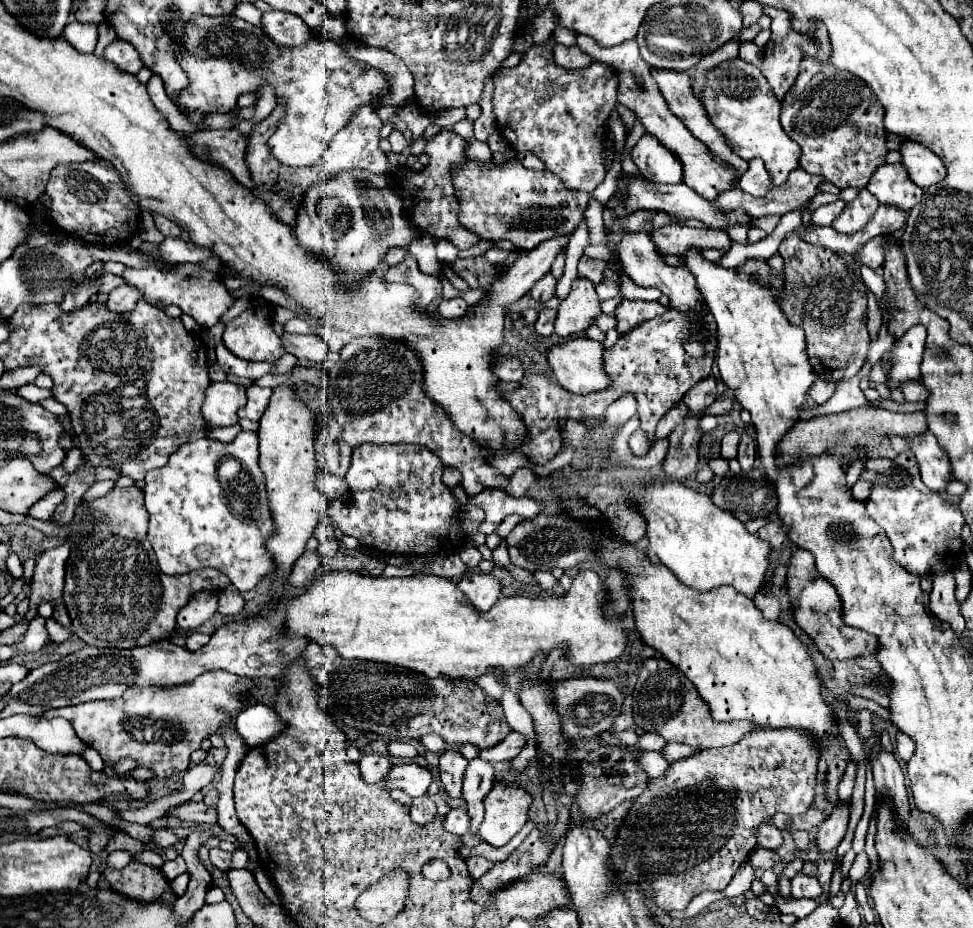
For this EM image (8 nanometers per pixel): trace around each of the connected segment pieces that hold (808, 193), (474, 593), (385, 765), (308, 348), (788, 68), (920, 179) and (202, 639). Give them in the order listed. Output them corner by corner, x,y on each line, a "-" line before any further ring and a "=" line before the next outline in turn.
796,168
790,172
788,182
782,186
774,186
764,198
754,198
740,188
722,192
718,200
714,202
722,210
730,212
734,208
744,208
748,214
762,218
770,214
784,216
786,212
792,212
812,200
818,194
818,186
824,182
822,176
812,176
804,168
=
472,572
474,576
464,576
458,582
460,592
466,596
466,602
478,612
490,610
490,606
498,600
500,596
500,584
492,574
482,574
482,572
=
366,754
360,758
358,762
360,766
360,772
362,772
362,780
366,780
366,784
374,784
374,782
380,782
386,772
390,770
390,758
386,754
=
282,334
282,348
296,358
306,358
312,362
322,362
328,354
328,344
316,334
=
764,8
764,14
768,14
772,18
772,36
768,40
768,48
764,48
764,62
762,62
762,68
760,72
764,74
764,78
770,82
774,94
778,96
778,100
784,98
784,94
792,88
796,76
798,76
798,68
800,68
800,56
802,54
810,54
810,56
818,56
820,62
826,64
828,60
828,54
830,54
830,42
828,42
828,36
826,36
826,28
822,28
822,24
816,24
818,26
818,32
816,32
816,40
792,30
790,26
790,16
782,10
774,10
774,8
=
904,142
900,148
900,154
902,154
902,164
908,170
908,176
920,188
930,188
932,184
938,184
940,180
944,180
946,166
926,146
918,142
=
192,634
192,636
188,636
188,640
186,640
186,650
196,652
196,650
202,648
208,640
210,640
208,634

